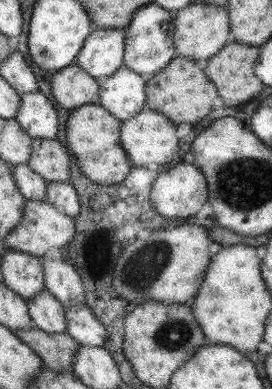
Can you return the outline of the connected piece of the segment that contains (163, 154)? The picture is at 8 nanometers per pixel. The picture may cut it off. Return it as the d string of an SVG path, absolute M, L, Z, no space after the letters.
M144 108L120 122L119 145L125 151L130 163L136 167L145 167L149 163L167 163L173 159L179 147L173 125L163 114Z

